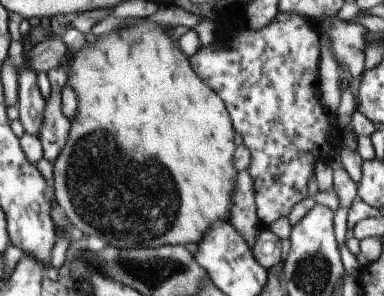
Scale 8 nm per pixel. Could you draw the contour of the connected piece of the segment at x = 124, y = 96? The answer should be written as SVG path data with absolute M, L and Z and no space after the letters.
M147 18L136 22L128 22L119 31L110 32L99 36L91 44L86 44L74 55L62 36L53 36L49 40L43 40L31 51L17 59L18 67L24 62L28 62L35 70L49 72L53 69L67 68L69 73L69 85L78 94L79 108L75 120L71 121L70 135L67 144L64 146L60 157L53 164L53 185L55 199L62 213L68 217L72 228L78 235L98 237L108 246L119 248L159 248L166 244L182 244L193 242L198 245L205 233L213 228L215 223L222 220L229 220L229 209L233 203L233 193L235 188L235 177L240 173L234 169L234 151L236 151L236 130L233 126L231 113L223 98L219 96L200 76L196 73L191 59L180 51L178 42L170 34L170 30Z

